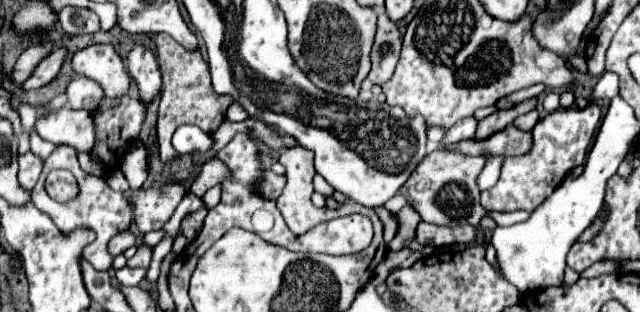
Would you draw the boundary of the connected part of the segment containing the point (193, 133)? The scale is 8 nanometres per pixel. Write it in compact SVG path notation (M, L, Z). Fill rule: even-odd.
M183 125L175 131L175 151L177 153L193 153L193 151L207 151L213 145L211 135L203 133L195 125Z

